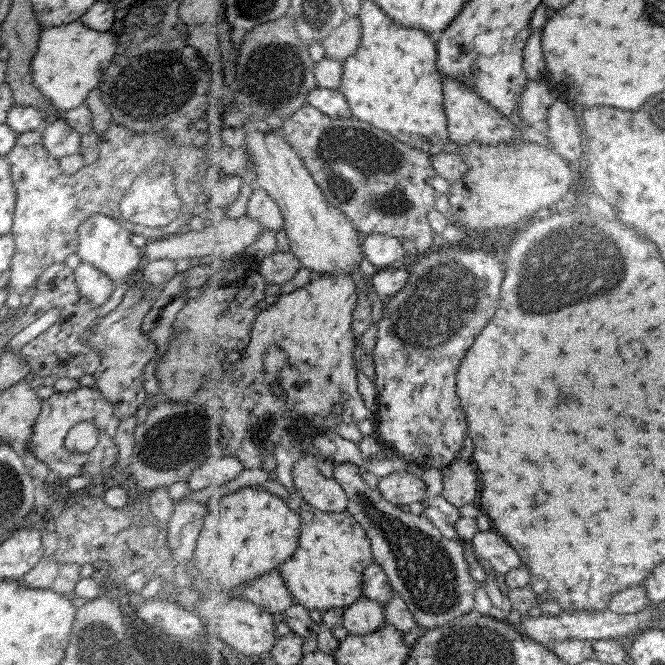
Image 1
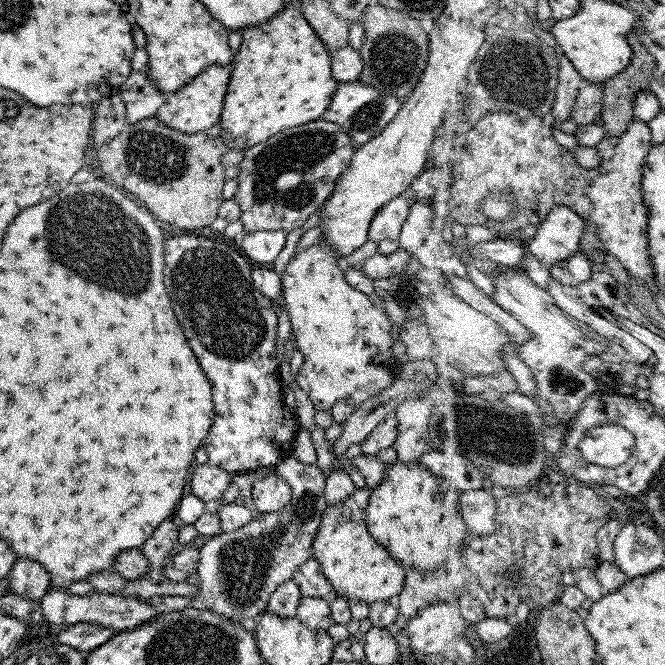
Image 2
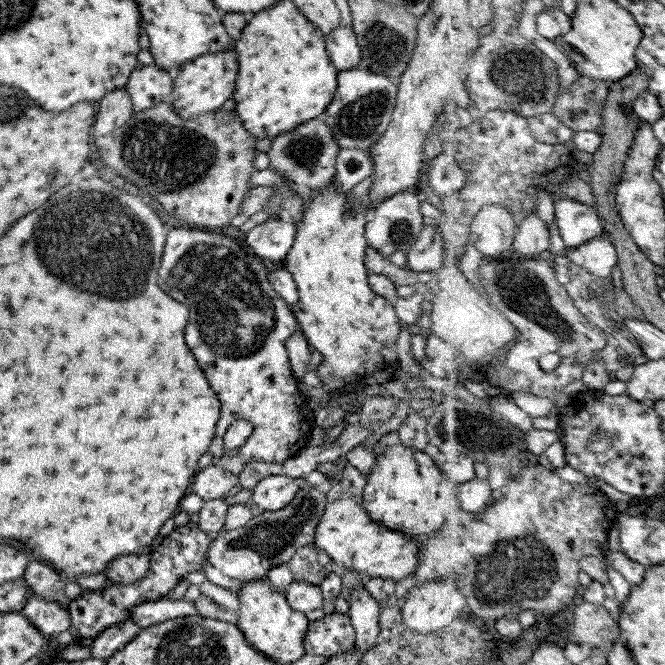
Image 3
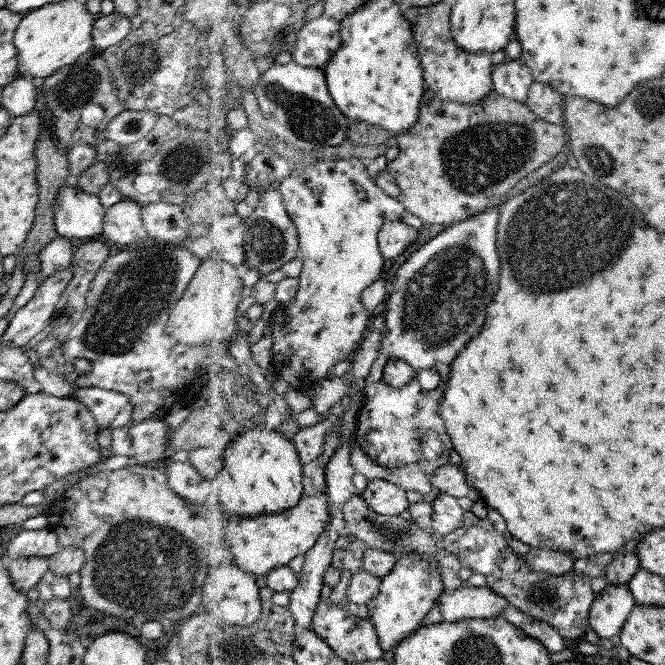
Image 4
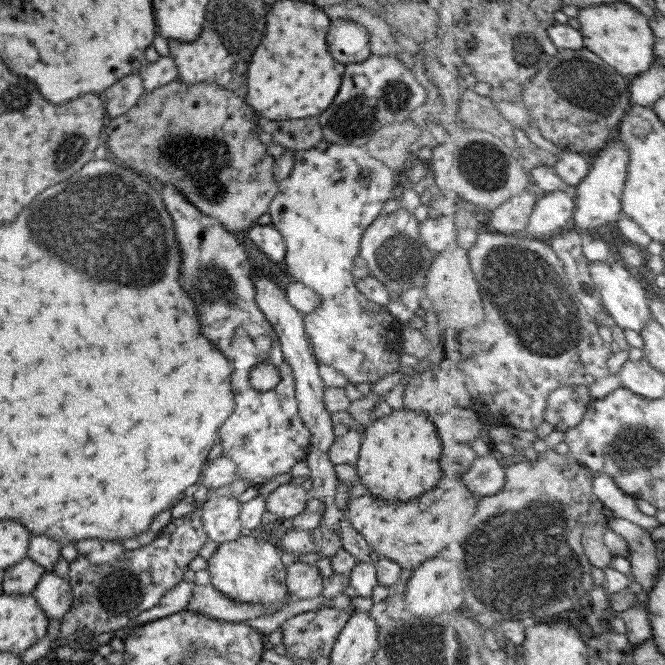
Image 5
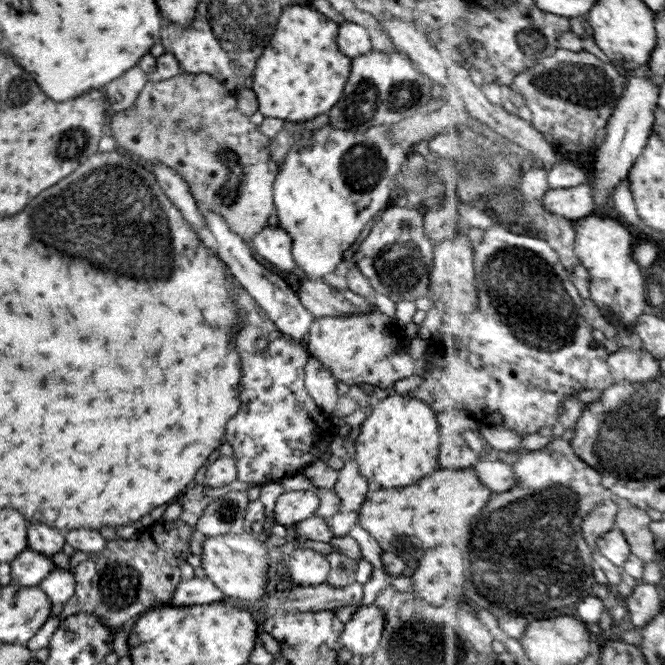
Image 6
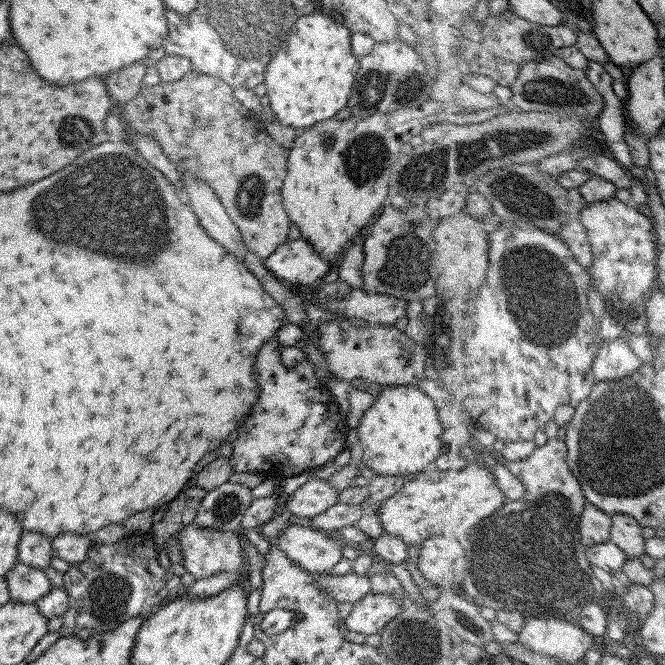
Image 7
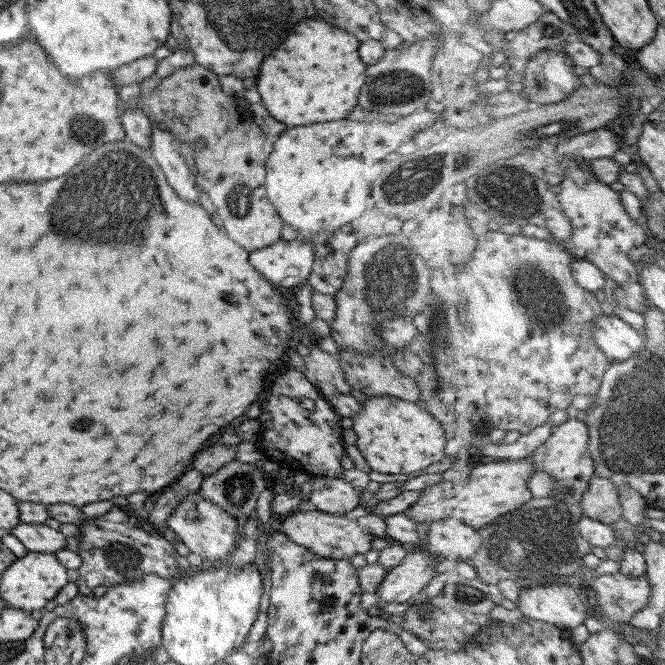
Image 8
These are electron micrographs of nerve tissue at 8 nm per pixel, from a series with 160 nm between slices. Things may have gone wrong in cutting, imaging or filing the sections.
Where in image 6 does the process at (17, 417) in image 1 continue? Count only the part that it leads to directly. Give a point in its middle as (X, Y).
(659, 338)

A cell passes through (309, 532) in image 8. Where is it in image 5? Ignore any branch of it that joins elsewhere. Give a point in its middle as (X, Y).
(303, 580)

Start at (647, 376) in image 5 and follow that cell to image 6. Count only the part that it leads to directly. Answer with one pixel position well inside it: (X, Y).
(630, 365)

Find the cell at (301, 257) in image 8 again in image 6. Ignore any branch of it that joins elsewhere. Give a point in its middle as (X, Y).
(272, 244)

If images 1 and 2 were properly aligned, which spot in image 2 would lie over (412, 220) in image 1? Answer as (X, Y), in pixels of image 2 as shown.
(243, 221)

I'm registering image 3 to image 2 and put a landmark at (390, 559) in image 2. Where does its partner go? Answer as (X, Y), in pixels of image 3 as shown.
(385, 552)

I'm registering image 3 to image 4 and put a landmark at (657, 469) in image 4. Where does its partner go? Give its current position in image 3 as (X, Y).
(7, 469)

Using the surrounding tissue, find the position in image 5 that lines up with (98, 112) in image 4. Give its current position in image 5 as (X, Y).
(566, 112)

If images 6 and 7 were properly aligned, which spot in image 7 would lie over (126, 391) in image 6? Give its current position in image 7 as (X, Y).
(128, 392)

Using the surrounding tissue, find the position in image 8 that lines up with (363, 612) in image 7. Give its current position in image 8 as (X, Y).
(373, 595)

